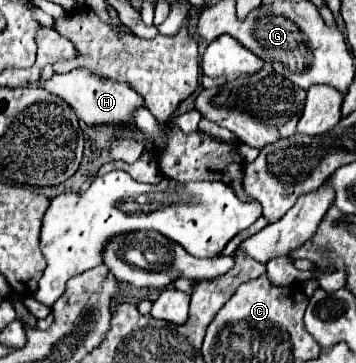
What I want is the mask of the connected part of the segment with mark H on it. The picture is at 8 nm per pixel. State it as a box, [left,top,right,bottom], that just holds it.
[39,69,143,125]

